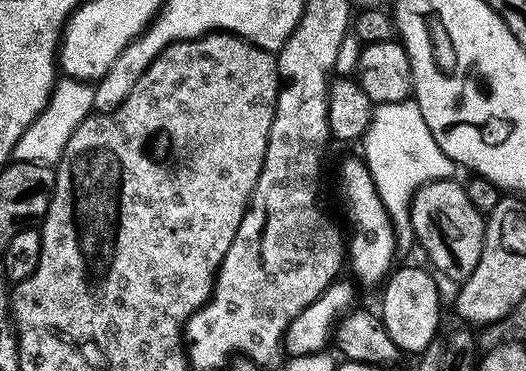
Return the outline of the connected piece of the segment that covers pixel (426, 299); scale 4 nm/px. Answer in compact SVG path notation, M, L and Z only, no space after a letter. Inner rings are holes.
M399 266L386 277L382 285L383 301L377 311L383 317L389 338L397 342L400 353L422 354L430 344L436 343L439 332L439 319L443 316L443 300L439 297L439 284L426 272L426 267L406 268Z

